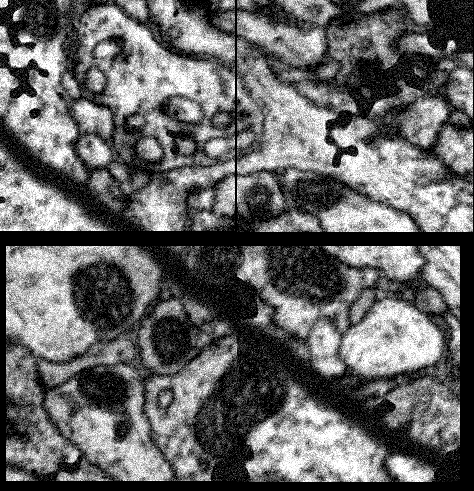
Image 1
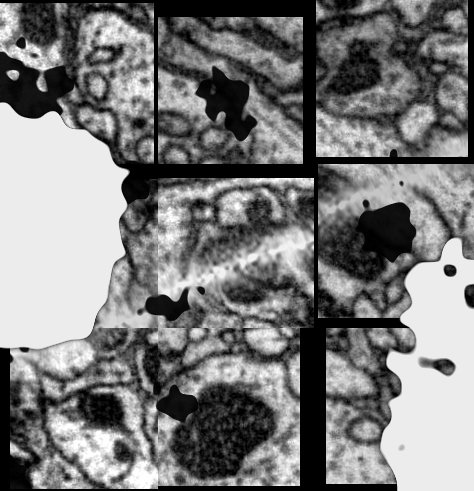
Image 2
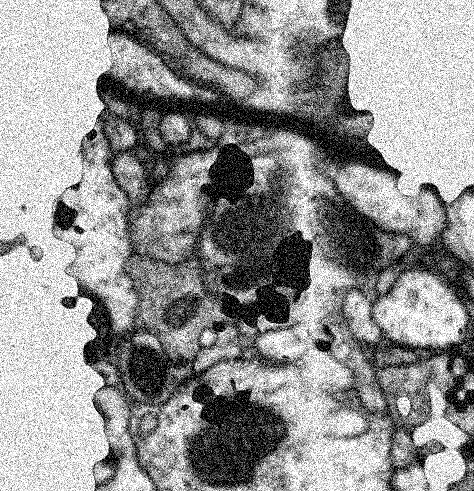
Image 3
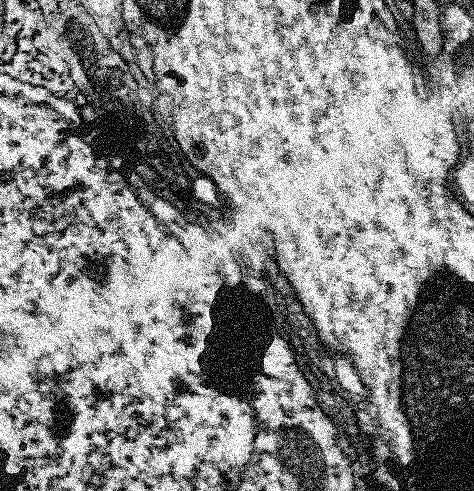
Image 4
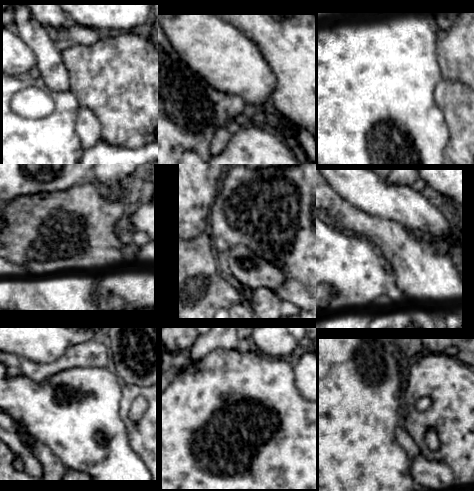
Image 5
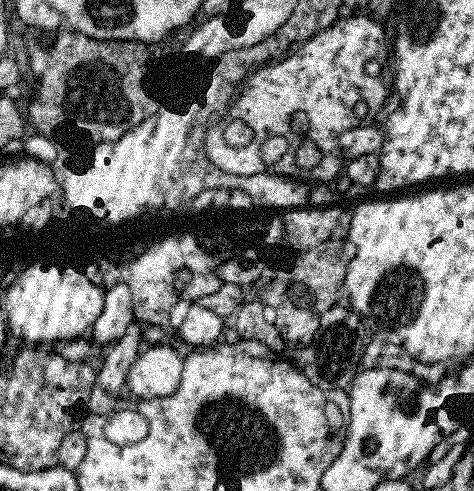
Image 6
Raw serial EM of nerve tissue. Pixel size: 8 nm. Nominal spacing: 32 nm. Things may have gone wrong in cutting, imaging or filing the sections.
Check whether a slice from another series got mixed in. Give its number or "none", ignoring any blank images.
4

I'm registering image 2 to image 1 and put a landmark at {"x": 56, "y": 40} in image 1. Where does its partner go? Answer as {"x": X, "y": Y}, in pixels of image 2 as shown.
{"x": 55, "y": 46}

